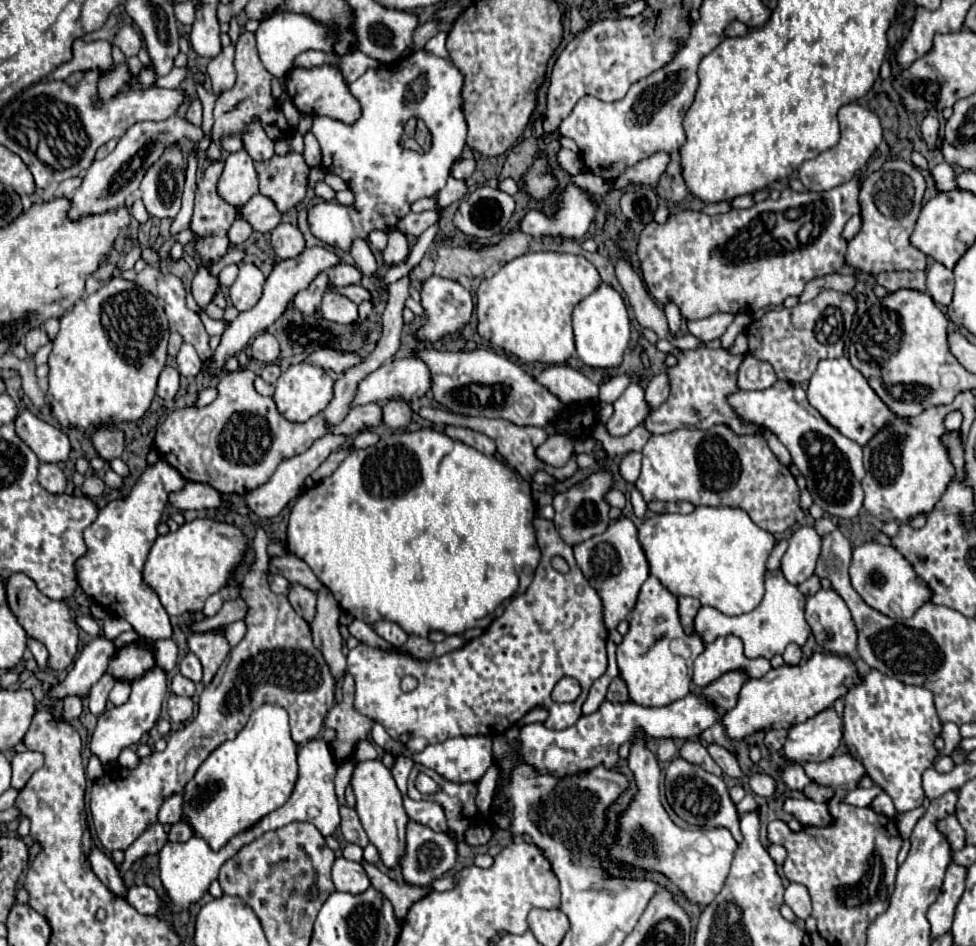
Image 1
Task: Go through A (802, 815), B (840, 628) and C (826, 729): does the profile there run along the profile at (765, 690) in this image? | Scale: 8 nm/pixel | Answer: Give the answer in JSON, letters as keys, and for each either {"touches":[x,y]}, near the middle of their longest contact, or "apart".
{"A":"apart","B":{"touches":[836,654]},"C":{"touches":[810,717]}}

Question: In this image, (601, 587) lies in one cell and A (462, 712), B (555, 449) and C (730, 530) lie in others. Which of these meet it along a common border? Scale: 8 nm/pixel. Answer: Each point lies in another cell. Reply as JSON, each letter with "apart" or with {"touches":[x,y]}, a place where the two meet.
{"A":{"touches":[592,588]},"B":"apart","C":{"touches":[642,551]}}

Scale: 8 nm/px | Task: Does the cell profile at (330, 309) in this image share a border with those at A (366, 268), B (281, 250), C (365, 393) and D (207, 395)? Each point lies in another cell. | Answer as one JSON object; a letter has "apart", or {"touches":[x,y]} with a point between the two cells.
{"A":"apart","B":"apart","C":"apart","D":"apart"}

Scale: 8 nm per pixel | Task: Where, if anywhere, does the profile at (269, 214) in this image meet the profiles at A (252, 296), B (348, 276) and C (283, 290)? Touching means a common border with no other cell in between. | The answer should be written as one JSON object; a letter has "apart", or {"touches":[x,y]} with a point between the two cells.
{"A":"apart","B":"apart","C":"apart"}

